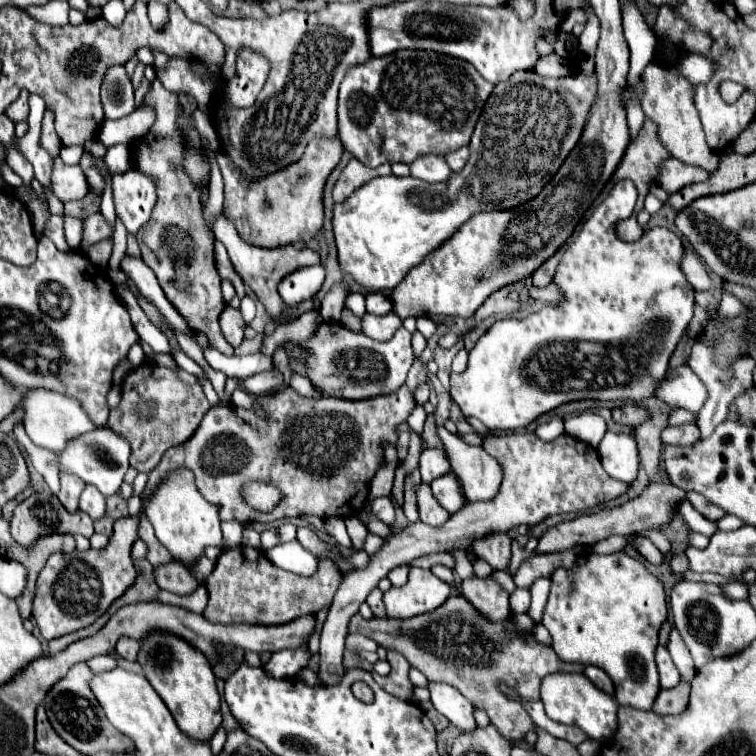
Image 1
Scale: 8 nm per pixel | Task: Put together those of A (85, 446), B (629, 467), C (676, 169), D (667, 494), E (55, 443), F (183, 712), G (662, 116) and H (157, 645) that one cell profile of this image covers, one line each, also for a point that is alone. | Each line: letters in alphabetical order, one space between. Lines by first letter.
A
B
C
D
E
F H
G

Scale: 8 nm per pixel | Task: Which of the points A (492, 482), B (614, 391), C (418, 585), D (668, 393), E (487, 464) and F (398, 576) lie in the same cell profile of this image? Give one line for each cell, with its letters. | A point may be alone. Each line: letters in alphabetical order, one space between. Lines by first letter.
A E
B
C
D
F

